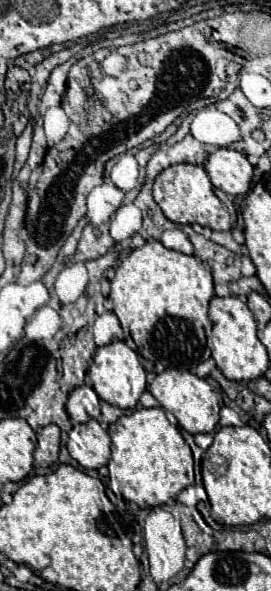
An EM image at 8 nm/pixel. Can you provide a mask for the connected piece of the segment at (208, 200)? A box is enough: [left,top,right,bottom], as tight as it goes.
[153,163,237,231]

